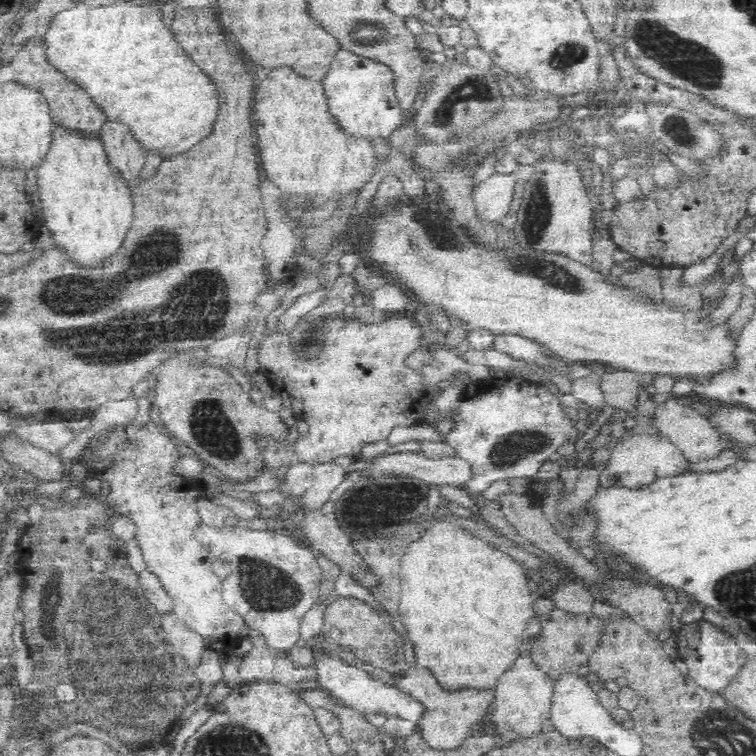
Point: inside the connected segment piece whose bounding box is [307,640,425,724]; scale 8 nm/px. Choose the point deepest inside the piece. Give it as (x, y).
(353, 685)

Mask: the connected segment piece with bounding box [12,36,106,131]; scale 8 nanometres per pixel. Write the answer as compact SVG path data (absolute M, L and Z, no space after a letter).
M42 36L26 42L26 46L20 52L14 52L12 66L16 70L15 80L26 82L26 86L34 86L36 90L44 92L44 96L46 96L46 100L50 104L50 111L52 111L56 126L78 126L78 131L100 130L102 122L106 122L104 112L94 104L94 100L78 84L74 84L66 74L62 74L60 70L50 66L50 62L46 58L46 46L44 46Z

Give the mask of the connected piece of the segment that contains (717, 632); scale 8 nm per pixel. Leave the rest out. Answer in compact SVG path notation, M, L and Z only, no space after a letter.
M703 620L682 625L677 636L677 646L678 658L687 664L691 678L709 692L723 691L748 659L735 638L718 626Z

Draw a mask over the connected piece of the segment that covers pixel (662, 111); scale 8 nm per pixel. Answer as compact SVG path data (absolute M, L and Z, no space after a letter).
M652 100L649 104L646 104L645 108L645 114L650 118L649 122L654 138L662 149L669 149L693 160L718 154L718 148L721 146L722 140L715 133L715 129L700 116L685 109Z

